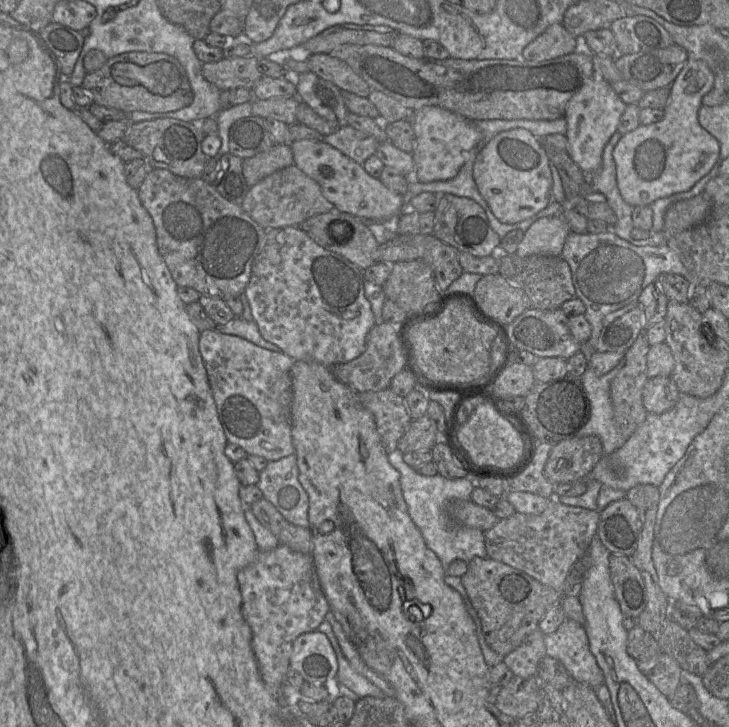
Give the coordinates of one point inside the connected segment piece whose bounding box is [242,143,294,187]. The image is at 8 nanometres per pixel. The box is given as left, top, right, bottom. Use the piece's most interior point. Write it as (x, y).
(279, 156)

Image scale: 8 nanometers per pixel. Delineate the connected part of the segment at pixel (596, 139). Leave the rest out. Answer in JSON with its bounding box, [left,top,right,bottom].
[565,75,626,175]

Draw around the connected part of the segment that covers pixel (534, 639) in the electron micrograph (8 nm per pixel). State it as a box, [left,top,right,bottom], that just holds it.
[504,629,547,677]

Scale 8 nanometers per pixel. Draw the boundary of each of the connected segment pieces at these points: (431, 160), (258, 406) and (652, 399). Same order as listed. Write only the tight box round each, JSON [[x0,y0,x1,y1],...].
[[411,106,482,183],[199,329,295,461],[642,377,680,414]]

